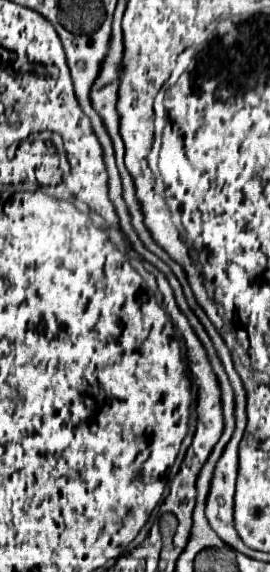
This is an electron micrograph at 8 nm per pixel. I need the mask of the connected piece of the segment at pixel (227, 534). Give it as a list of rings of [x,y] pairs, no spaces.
[[[232,462],[232,466],[224,466],[224,474],[220,474],[220,470],[214,470],[212,482],[210,482],[210,492],[206,498],[206,518],[212,526],[212,530],[224,540],[228,542],[228,546],[232,546],[234,550],[240,550],[242,554],[250,556],[254,554],[252,548],[248,548],[240,536],[234,530],[234,522],[232,522],[232,508],[234,508],[234,484],[232,478],[236,478],[236,462]]]

